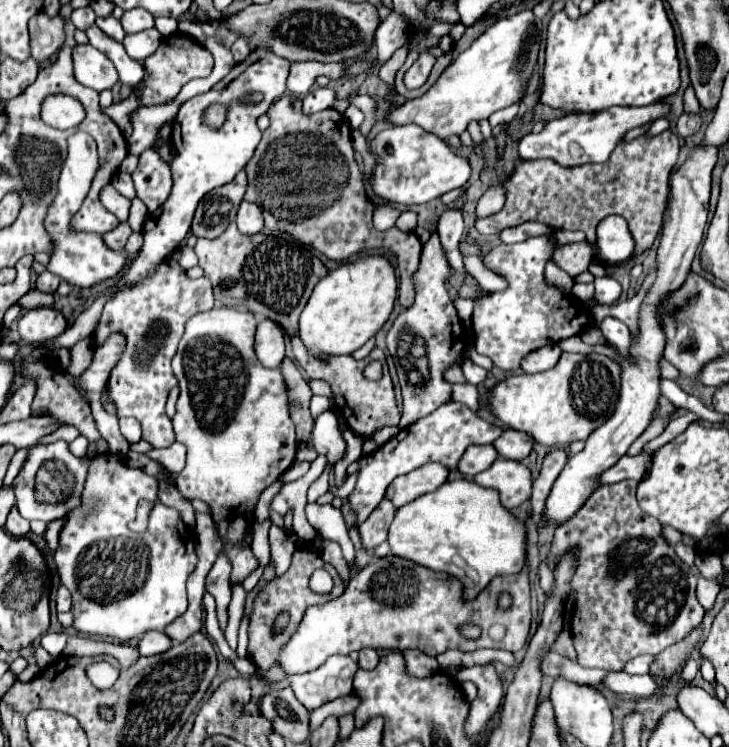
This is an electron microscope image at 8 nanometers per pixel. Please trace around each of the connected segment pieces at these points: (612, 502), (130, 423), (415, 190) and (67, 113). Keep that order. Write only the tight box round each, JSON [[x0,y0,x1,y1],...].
[[547,481,705,671],[121,417,141,443],[371,125,471,205],[43,97,83,129]]

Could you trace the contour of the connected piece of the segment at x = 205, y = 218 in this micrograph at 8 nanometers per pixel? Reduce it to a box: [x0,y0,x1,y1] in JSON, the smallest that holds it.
[191,171,247,237]

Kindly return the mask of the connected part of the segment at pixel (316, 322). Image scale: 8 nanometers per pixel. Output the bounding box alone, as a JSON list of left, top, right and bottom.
[301,255,397,359]

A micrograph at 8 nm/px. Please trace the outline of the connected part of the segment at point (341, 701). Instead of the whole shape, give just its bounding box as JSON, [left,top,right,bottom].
[311,695,359,727]

